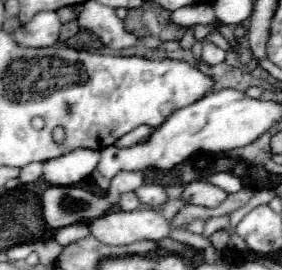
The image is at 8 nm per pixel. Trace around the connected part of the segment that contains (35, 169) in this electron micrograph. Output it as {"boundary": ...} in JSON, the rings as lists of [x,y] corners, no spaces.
{"boundary":[[[29,163],[29,165],[25,165],[25,167],[23,167],[23,171],[21,171],[21,175],[19,175],[21,183],[37,181],[37,179],[41,177],[41,173],[43,173],[41,169],[43,169],[43,163]]]}

